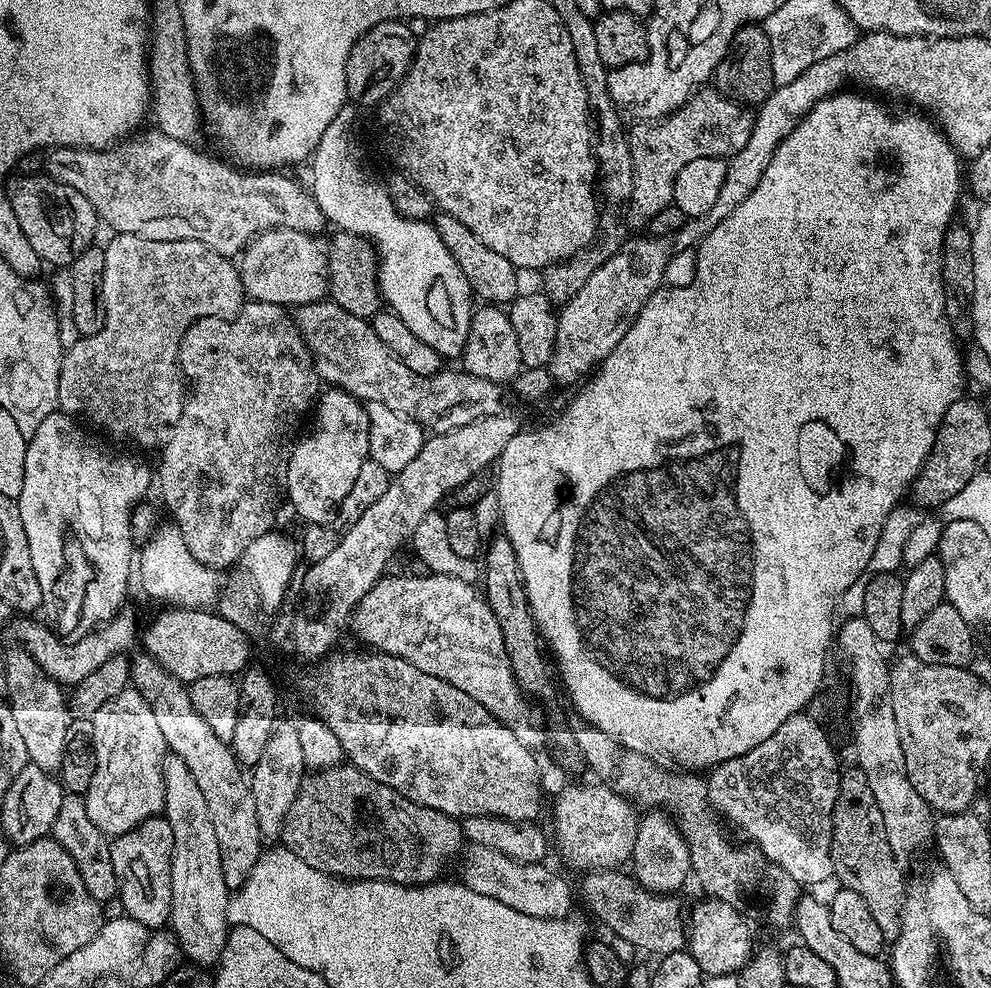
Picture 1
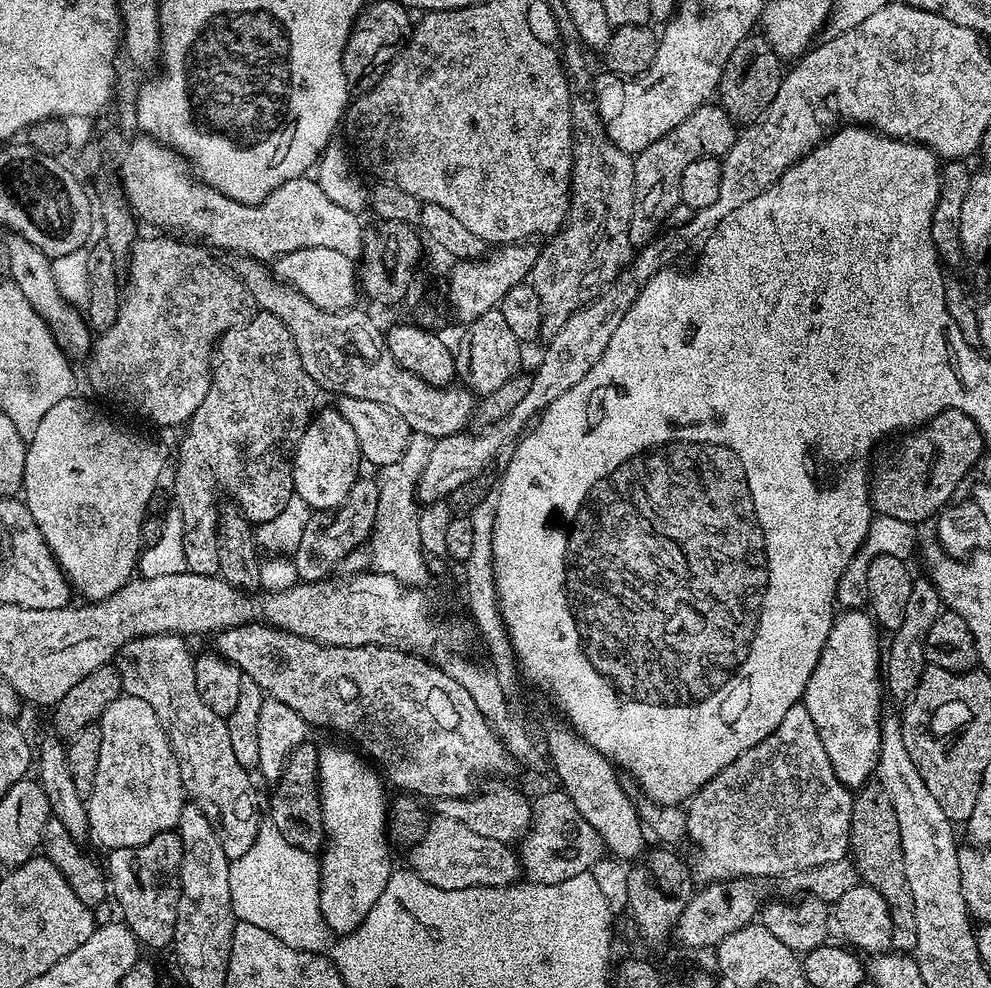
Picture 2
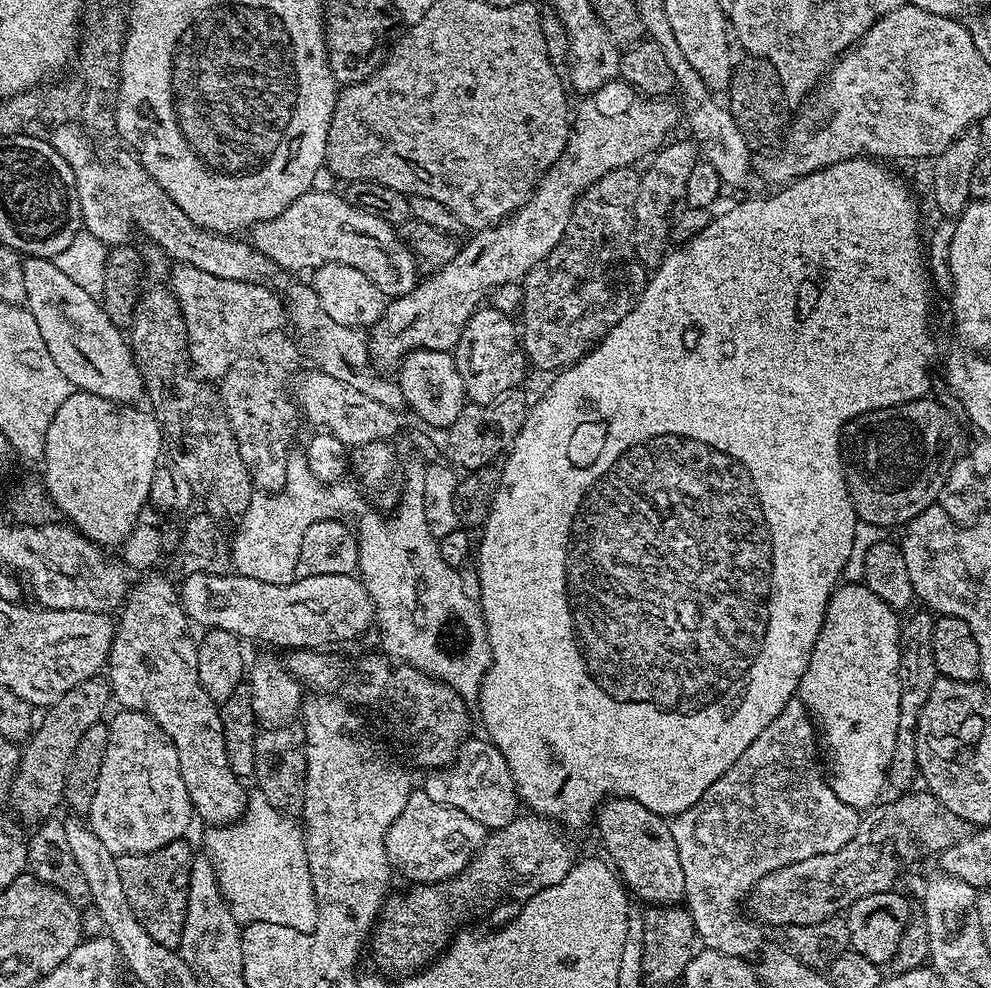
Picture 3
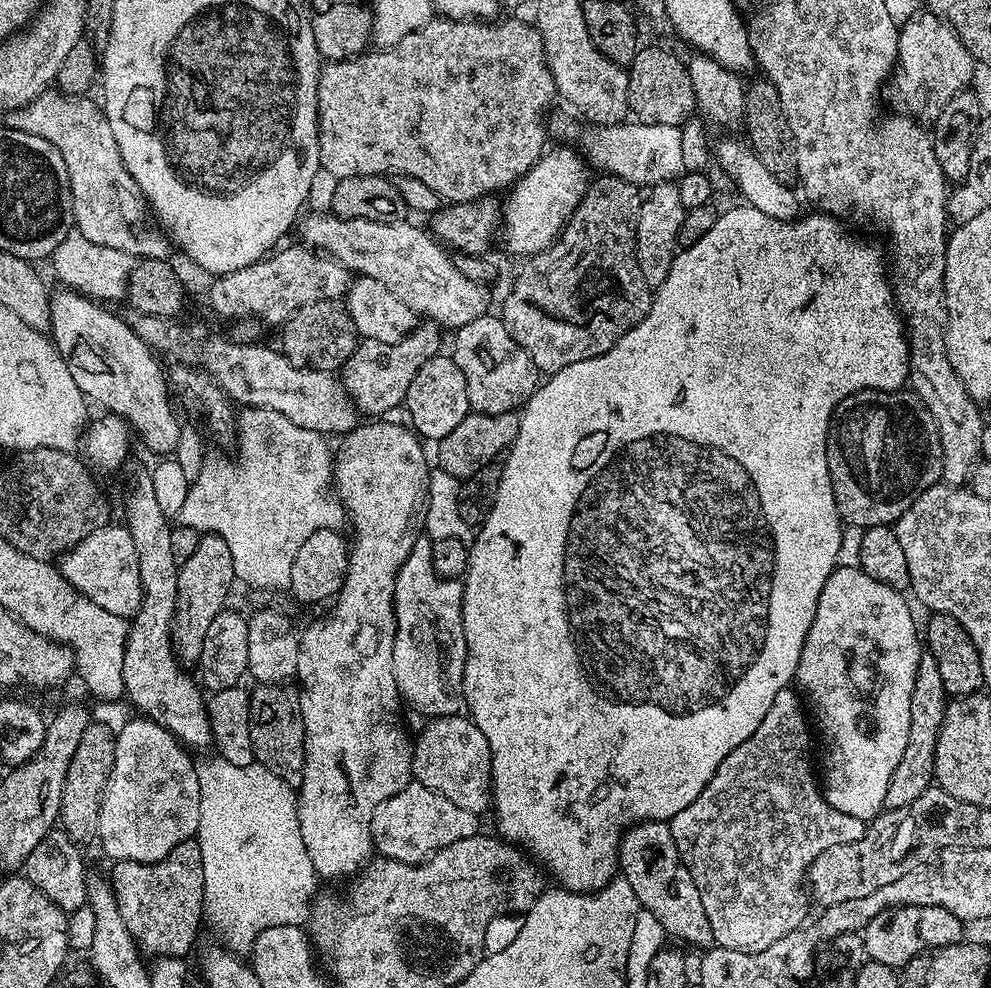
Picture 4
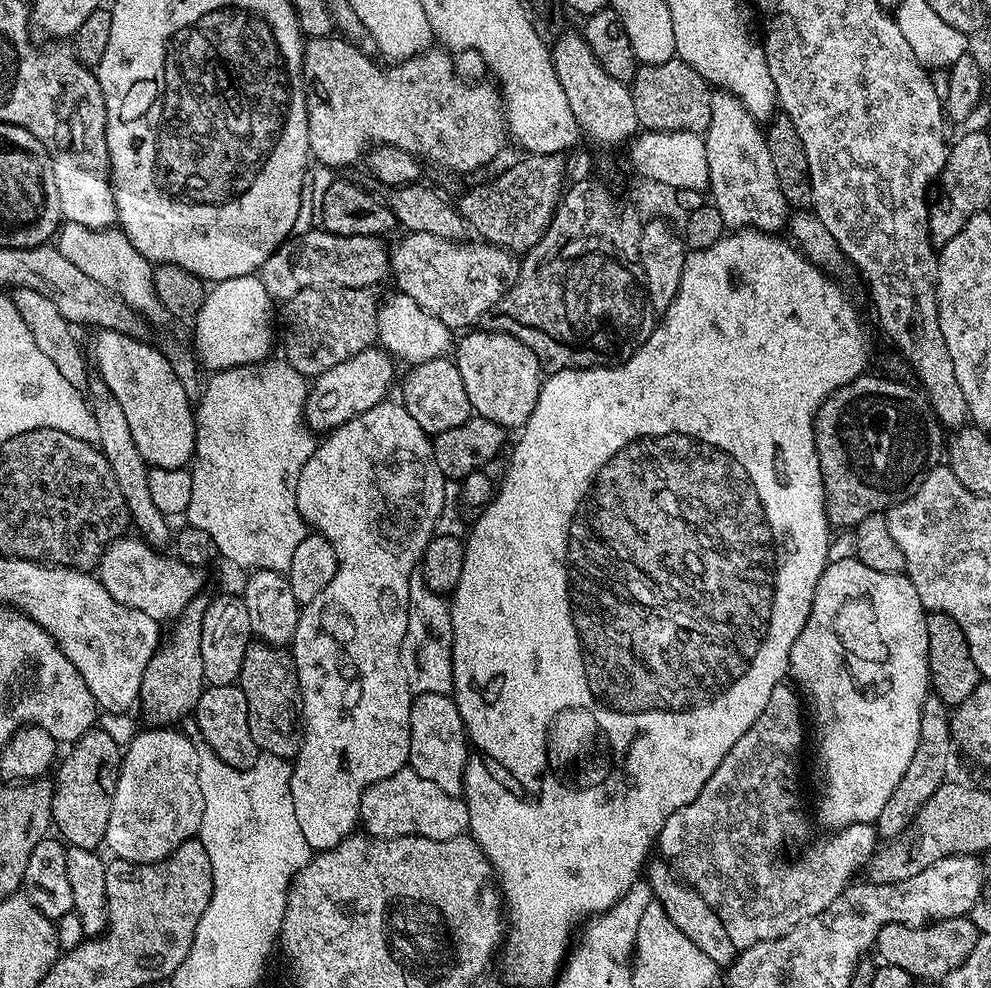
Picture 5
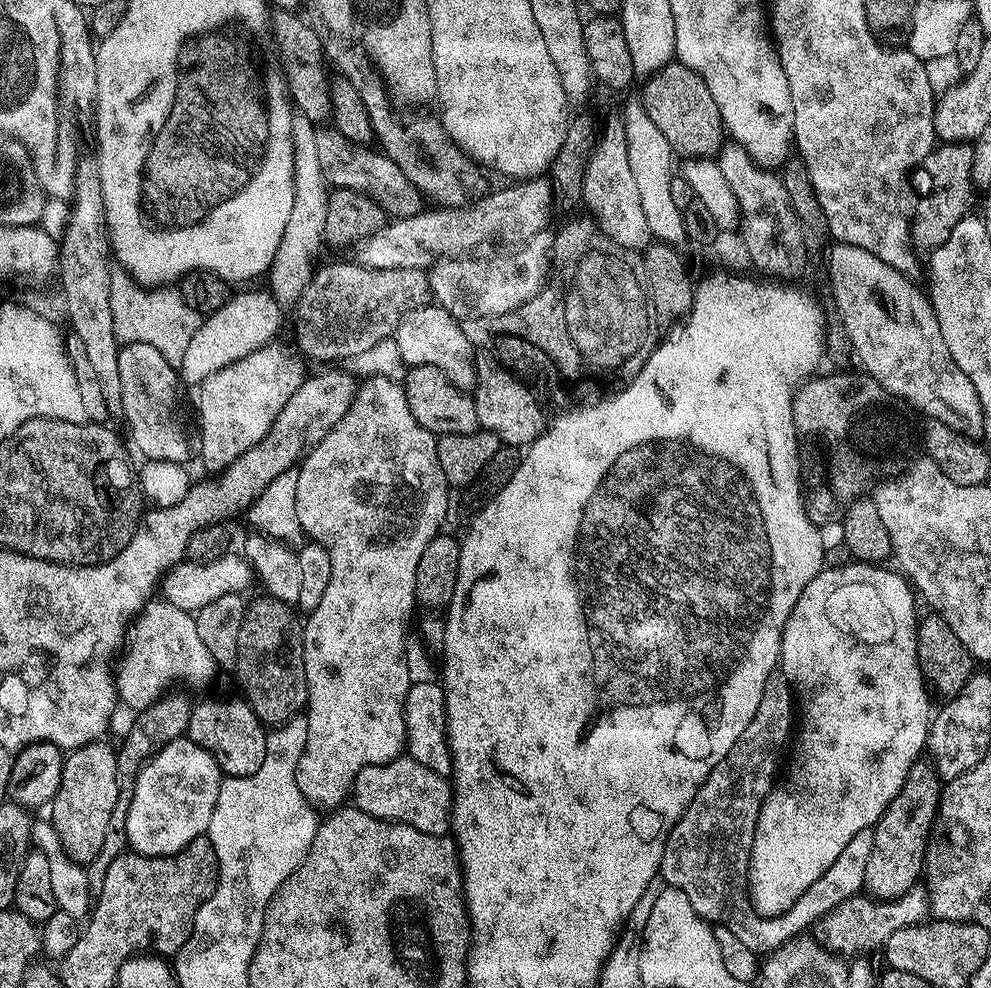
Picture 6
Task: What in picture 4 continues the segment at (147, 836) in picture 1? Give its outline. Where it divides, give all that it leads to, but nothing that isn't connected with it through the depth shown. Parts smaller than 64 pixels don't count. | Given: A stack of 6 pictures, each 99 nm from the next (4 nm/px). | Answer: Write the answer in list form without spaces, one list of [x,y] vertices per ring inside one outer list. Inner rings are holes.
[[[195,838],[182,842],[166,858],[153,864],[143,864],[133,860],[117,860],[111,865],[110,887],[116,896],[118,910],[122,910],[122,919],[126,922],[126,930],[136,940],[136,946],[145,957],[162,956],[187,957],[196,935],[200,932],[200,920],[204,914],[204,867],[202,866],[202,850]]]

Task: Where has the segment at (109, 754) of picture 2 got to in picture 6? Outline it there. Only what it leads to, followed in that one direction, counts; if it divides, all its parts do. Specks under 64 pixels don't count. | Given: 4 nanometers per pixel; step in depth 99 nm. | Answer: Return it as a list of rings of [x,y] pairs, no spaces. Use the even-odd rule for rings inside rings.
[[[181,738],[170,742],[166,746],[162,746],[157,750],[155,756],[151,756],[147,762],[140,768],[140,773],[136,776],[136,785],[134,786],[134,798],[130,802],[130,810],[126,814],[126,822],[124,823],[124,838],[127,847],[133,852],[142,854],[143,856],[173,856],[176,852],[186,847],[190,842],[194,842],[194,838],[205,835],[210,826],[210,818],[214,818],[214,806],[218,802],[218,790],[220,789],[220,781],[222,773],[218,762],[206,750],[202,750],[202,746],[198,746],[193,740]]]

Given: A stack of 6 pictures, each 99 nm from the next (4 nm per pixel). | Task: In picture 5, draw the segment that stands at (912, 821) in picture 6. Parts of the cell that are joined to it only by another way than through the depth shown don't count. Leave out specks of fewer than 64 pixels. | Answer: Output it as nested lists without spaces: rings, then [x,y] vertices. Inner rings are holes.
[[[930,694],[922,706],[922,726],[918,730],[918,750],[914,750],[914,758],[910,758],[910,766],[906,766],[906,774],[902,774],[902,782],[894,786],[894,794],[882,806],[882,814],[874,821],[877,833],[885,841],[896,839],[910,826],[912,819],[926,806],[926,798],[938,790],[949,779],[948,755],[954,752],[952,738],[952,721],[949,705],[944,704],[935,694]]]

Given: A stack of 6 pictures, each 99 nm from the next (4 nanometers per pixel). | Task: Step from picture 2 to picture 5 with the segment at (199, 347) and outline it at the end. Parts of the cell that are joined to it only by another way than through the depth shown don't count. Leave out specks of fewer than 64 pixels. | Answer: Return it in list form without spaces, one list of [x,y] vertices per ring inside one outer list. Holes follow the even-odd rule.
[[[317,230],[317,232],[304,232],[299,236],[299,234],[293,235],[291,238],[284,241],[279,248],[276,249],[274,254],[270,254],[270,258],[258,269],[258,275],[260,281],[266,286],[266,290],[272,295],[273,301],[283,302],[294,298],[294,294],[298,294],[302,290],[310,290],[311,288],[372,288],[376,286],[383,276],[387,277],[390,272],[390,252],[386,247],[384,249],[385,241],[383,239],[374,236],[339,236],[333,232],[326,232],[323,230]]]

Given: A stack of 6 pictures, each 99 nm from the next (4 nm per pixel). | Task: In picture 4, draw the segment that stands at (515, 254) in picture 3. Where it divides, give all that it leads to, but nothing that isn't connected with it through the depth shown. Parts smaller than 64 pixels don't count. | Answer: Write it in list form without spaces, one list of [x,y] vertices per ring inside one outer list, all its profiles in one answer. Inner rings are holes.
[[[549,147],[535,166],[512,185],[508,194],[510,196],[504,206],[504,244],[510,251],[517,252],[520,258],[537,256],[539,252],[544,252],[549,248],[560,236],[560,231],[568,224],[568,219],[571,218],[574,210],[588,192],[589,165],[575,147],[564,147],[568,148]],[[420,322],[396,344],[361,339],[342,369],[342,383],[348,397],[356,403],[357,413],[364,415],[365,412],[368,418],[384,418],[396,407],[399,409],[406,398],[406,390],[410,390],[410,382],[414,382],[414,374],[418,374],[430,358],[441,355],[440,335],[440,325]]]

